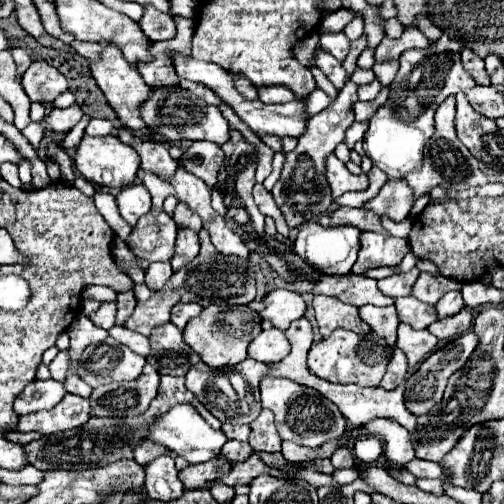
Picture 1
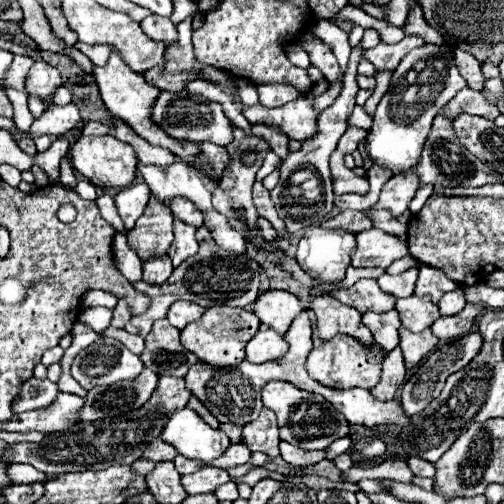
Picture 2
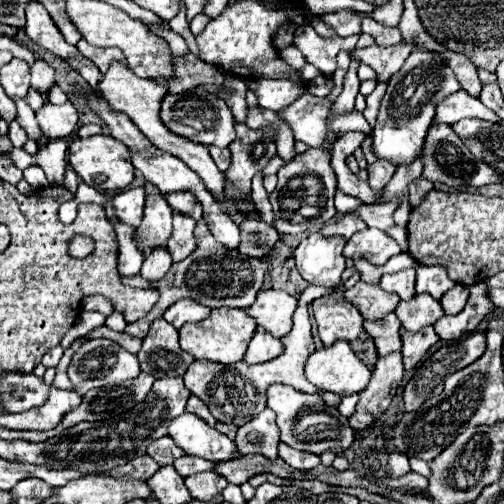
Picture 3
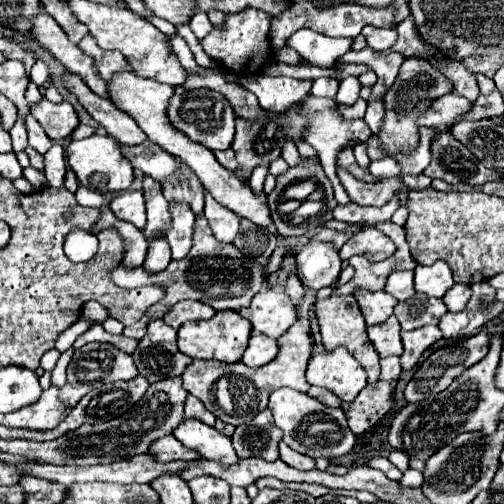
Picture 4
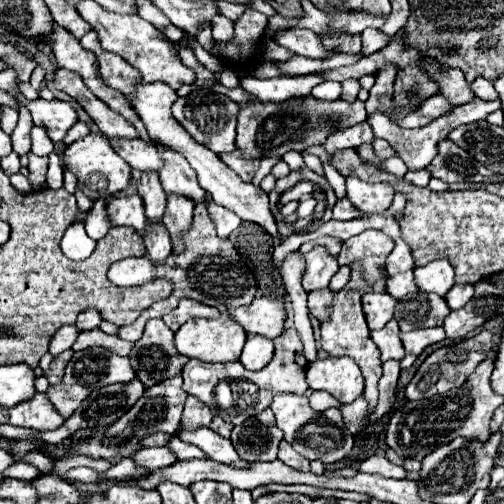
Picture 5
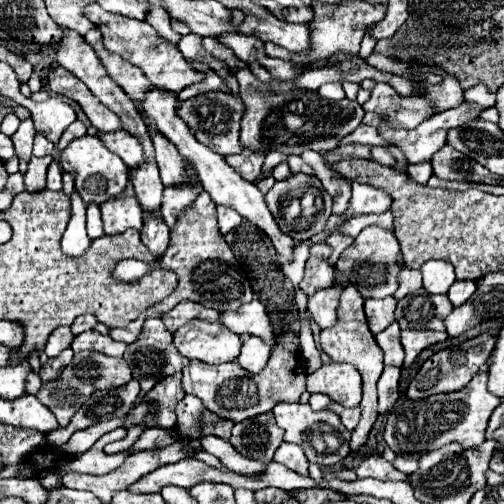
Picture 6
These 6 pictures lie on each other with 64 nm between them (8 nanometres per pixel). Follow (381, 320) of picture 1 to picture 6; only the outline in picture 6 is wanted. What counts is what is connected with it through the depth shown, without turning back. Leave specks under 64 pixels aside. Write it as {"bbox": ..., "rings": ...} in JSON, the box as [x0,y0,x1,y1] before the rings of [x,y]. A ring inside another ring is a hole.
{"bbox":[376,324,404,366],"rings":[[[390,324],[384,332],[380,332],[376,336],[376,342],[378,346],[384,350],[384,362],[390,364],[390,366],[402,366],[404,362],[404,350],[402,350],[402,344],[400,344],[400,328],[398,324]]]}

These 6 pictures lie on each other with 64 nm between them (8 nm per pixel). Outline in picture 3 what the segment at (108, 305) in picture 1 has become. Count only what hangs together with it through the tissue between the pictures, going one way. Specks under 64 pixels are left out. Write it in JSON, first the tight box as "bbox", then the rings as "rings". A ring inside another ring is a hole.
{"bbox":[60,310,106,350],"rings":[[[83,310],[76,324],[74,324],[74,328],[72,328],[70,332],[66,332],[66,334],[64,334],[64,338],[62,338],[60,346],[66,350],[74,340],[78,340],[78,338],[82,338],[84,334],[88,334],[94,326],[96,326],[96,328],[98,328],[98,326],[102,326],[102,324],[104,324],[104,320],[106,320],[106,316],[102,316],[102,314]]]}

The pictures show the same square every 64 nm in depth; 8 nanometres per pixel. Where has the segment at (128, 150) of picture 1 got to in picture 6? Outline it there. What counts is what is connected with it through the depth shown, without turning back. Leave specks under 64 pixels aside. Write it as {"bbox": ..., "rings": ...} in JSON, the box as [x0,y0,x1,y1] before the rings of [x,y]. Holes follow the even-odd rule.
{"bbox":[60,136,128,204],"rings":[[[82,136],[76,138],[60,156],[60,166],[64,172],[74,176],[74,186],[76,192],[80,194],[80,198],[86,204],[104,204],[110,198],[116,198],[118,194],[124,192],[126,184],[128,184],[128,166],[116,156],[112,154],[108,148],[104,148],[104,144],[100,142],[98,136]]]}

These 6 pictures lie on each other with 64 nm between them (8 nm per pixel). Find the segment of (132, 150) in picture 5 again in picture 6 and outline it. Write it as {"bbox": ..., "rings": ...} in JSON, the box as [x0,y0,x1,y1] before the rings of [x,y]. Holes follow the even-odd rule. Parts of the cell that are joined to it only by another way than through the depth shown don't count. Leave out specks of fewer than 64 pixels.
{"bbox":[98,130,146,168],"rings":[[[98,130],[98,136],[104,142],[104,146],[110,148],[110,152],[118,154],[124,160],[126,166],[134,168],[146,160],[142,144],[134,136],[130,136],[126,130],[114,130],[114,132],[100,132]]]}

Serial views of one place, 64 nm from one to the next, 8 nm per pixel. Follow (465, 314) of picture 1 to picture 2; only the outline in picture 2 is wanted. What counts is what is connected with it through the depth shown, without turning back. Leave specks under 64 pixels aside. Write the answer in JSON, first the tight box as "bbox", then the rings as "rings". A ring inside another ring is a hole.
{"bbox":[432,304,486,340],"rings":[[[466,304],[466,308],[454,316],[442,316],[432,324],[432,332],[440,338],[440,340],[448,340],[448,338],[458,338],[464,336],[472,330],[476,318],[486,310],[484,304]]]}

